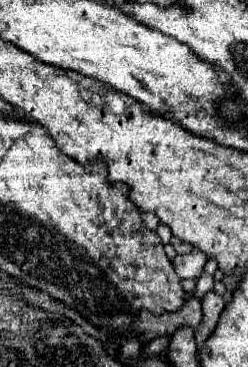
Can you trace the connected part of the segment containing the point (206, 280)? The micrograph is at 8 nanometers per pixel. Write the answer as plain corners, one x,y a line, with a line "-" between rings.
203,273
199,279
197,279
197,293
195,293
195,297
203,297
205,293
209,293
213,289
213,275
209,275
209,273

